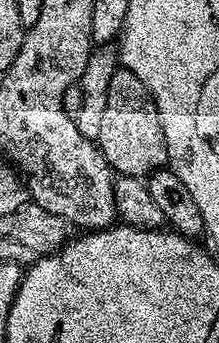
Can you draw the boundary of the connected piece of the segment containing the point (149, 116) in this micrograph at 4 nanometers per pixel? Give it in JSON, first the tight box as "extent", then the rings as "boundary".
{"extent":[96,66,168,178],"boundary":[[[122,66],[109,80],[108,99],[96,143],[107,164],[118,175],[143,178],[168,163],[164,131],[155,104],[144,83]]]}

